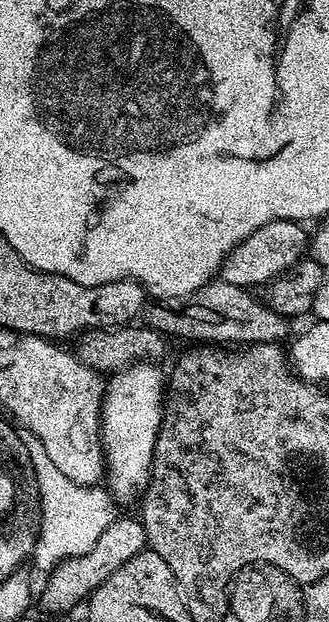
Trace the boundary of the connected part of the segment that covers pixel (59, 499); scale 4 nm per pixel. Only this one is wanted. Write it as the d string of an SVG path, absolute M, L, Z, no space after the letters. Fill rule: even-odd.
M24 432L22 438L27 459L33 465L37 487L40 489L40 534L43 540L41 553L42 549L47 557L56 553L56 558L59 559L80 557L83 553L88 553L93 543L101 539L101 531L105 531L107 522L112 520L112 502L108 494L102 488L78 485L69 479L49 460L49 455L45 447L41 447L41 439L37 439L37 435Z

